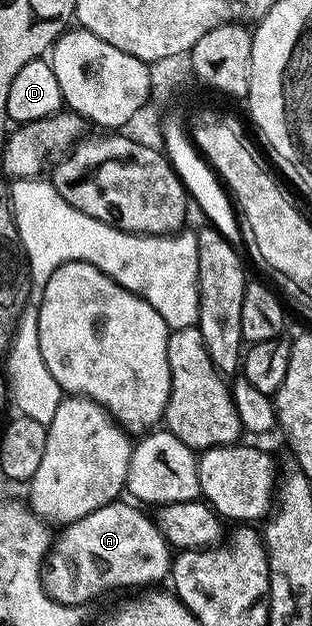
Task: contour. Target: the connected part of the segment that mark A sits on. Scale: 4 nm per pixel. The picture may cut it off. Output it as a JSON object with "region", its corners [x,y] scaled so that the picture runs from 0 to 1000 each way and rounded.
{"region":[[[378,797],[343,804],[330,810],[317,810],[304,816],[292,816],[292,823],[266,823],[266,829],[250,832],[224,832],[218,839],[192,847],[196,853],[179,853],[176,863],[157,872],[157,885],[144,888],[144,899],[131,911],[131,927],[144,930],[144,941],[163,954],[205,966],[256,966],[269,968],[272,960],[285,960],[295,954],[311,954],[321,947],[337,947],[346,941],[401,941],[410,935],[452,935],[439,938],[490,938],[516,927],[538,923],[548,915],[548,874],[535,867],[535,861],[522,858],[510,848],[500,831],[487,824],[478,826],[462,819],[462,812],[442,810],[436,805],[417,804],[401,797]]]}

